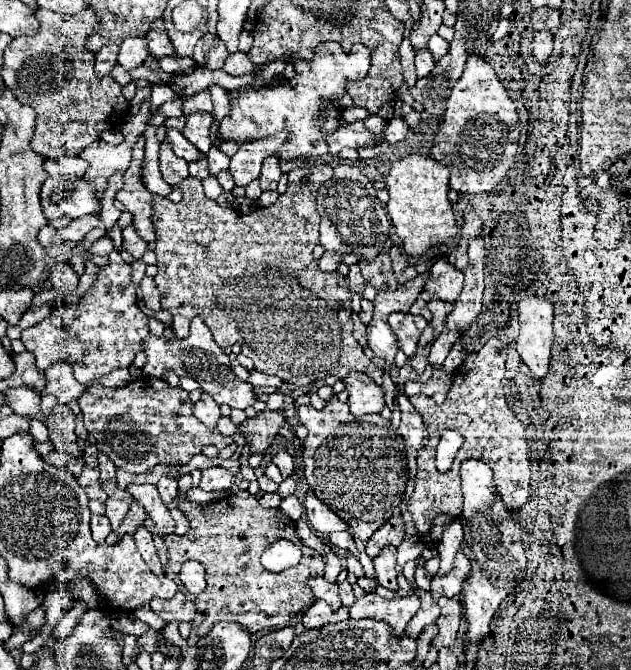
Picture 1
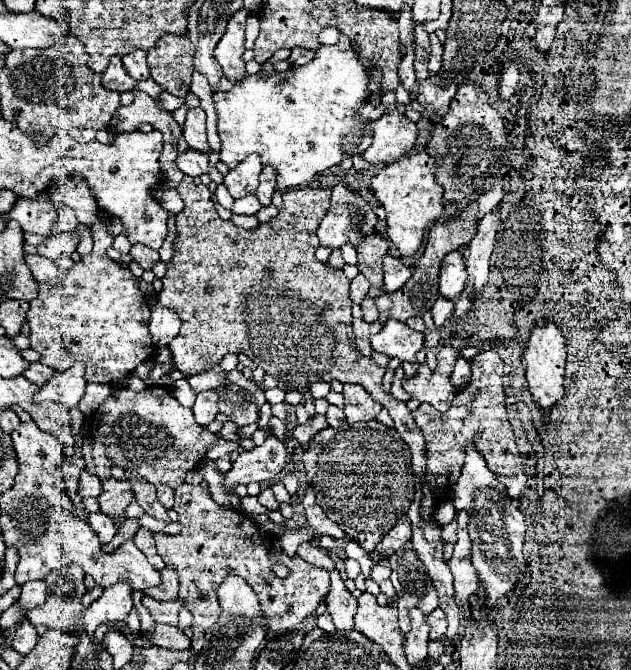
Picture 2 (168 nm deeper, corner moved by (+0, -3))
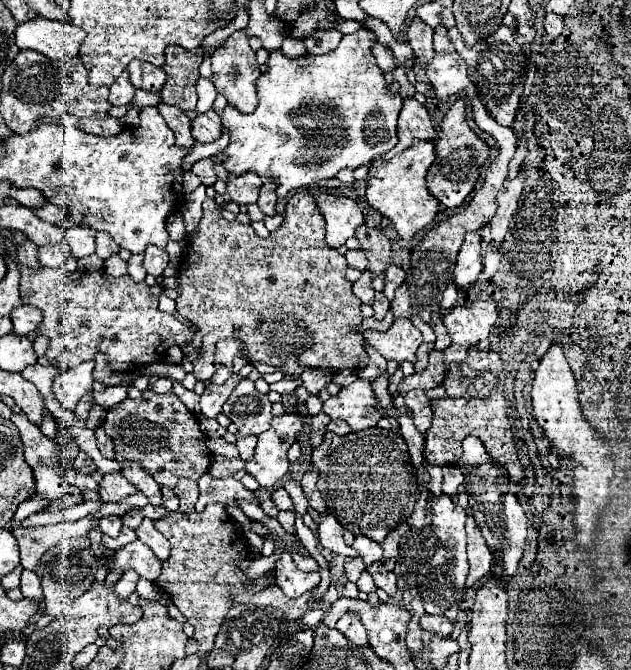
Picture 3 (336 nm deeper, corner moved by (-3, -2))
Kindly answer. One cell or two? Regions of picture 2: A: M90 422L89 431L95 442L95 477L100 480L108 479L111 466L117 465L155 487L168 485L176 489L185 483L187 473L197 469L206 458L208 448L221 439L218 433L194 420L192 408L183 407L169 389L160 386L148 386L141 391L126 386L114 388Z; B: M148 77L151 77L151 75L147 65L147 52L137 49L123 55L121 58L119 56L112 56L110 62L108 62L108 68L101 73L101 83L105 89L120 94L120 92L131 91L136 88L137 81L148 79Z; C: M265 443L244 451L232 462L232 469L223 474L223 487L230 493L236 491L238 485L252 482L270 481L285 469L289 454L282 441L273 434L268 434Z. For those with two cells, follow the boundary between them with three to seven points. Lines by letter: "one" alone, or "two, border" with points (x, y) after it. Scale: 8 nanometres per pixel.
A: two, border (95, 442), (97, 441), (103, 446), (104, 455), (112, 464)
B: two, border (121, 58), (123, 69), (137, 80)
C: one

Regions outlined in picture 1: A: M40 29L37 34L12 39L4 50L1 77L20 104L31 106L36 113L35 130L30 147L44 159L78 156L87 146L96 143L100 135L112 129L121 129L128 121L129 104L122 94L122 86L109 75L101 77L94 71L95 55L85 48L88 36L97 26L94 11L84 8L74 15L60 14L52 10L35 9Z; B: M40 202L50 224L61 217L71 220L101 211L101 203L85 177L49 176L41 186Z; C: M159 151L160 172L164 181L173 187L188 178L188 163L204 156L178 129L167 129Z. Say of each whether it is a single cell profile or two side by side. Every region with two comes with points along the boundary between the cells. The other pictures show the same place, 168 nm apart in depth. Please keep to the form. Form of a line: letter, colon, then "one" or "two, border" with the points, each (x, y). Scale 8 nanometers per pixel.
A: one
B: one
C: two, border (165, 138), (171, 145), (172, 150), (188, 162)

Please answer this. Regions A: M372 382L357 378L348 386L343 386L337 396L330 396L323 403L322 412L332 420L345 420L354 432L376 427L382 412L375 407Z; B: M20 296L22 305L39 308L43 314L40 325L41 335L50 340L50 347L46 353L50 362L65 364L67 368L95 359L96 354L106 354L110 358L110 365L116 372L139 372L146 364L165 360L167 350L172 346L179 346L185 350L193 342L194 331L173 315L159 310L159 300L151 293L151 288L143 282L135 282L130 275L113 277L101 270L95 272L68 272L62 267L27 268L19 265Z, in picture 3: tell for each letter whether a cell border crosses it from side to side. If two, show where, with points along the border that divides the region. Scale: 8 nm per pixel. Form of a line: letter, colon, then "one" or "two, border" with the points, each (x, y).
A: one
B: one

